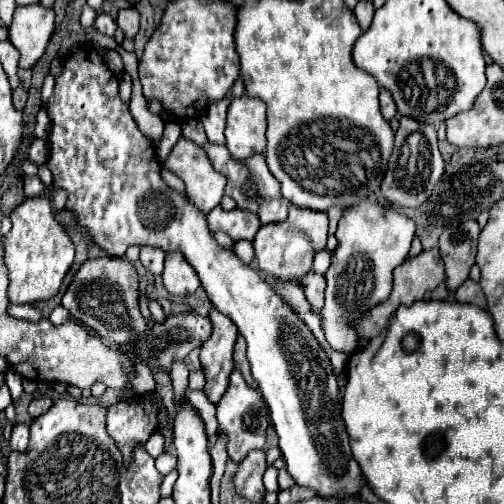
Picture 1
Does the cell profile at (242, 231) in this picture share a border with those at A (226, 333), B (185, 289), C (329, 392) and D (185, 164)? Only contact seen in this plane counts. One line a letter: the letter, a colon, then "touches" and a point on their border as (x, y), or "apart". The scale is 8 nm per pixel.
A: apart
B: apart
C: touches (207, 223)
D: touches (213, 208)

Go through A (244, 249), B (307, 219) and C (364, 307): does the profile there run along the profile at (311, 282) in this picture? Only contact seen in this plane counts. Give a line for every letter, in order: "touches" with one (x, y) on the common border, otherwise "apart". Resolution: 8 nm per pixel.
A: apart
B: touches (304, 277)
C: touches (324, 294)

